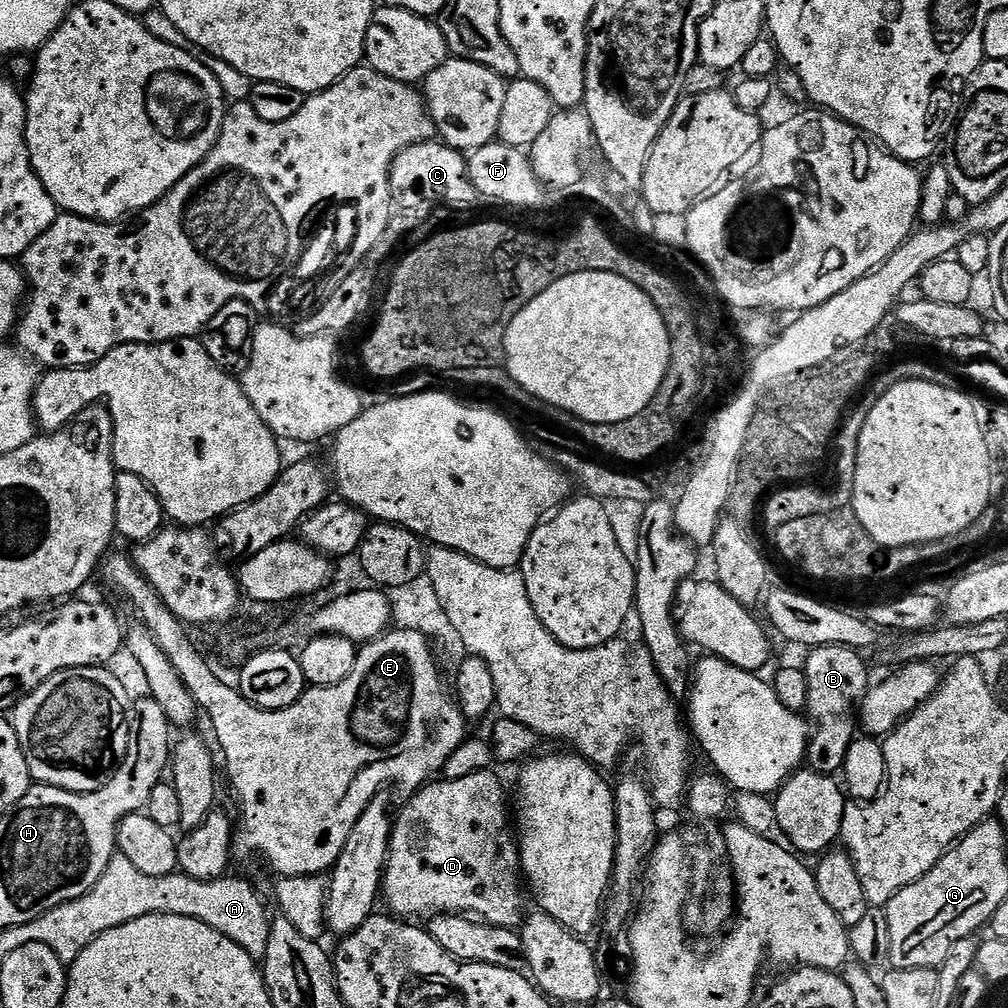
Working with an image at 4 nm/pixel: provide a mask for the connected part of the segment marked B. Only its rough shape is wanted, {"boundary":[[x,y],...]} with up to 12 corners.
{"boundary":[[811,649],[802,667],[807,767],[837,775],[870,686],[859,651]]}

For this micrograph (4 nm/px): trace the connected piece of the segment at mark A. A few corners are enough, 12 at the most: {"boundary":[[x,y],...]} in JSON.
{"boundary":[[117,854],[102,878],[16,944],[64,965],[143,916],[206,922],[263,961],[270,912],[250,881],[142,874]]}

